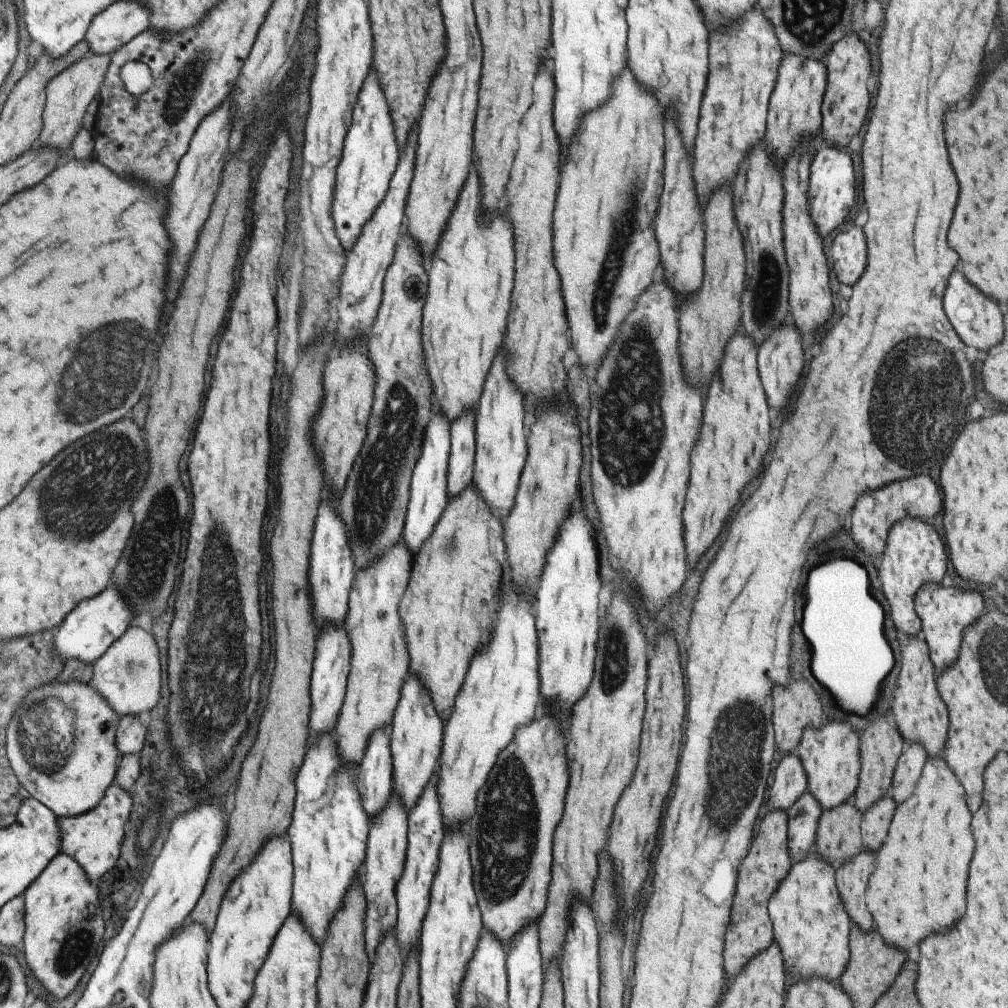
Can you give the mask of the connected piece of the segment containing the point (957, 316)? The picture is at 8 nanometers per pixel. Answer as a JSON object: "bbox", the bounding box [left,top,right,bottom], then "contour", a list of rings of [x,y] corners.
{"bbox":[943,272,1003,350],"contour":[[[951,272],[951,276],[949,276],[949,284],[943,294],[943,312],[961,342],[971,348],[987,350],[987,348],[999,344],[999,340],[1003,338],[1001,312],[999,312],[997,304],[989,298],[983,298],[983,294],[979,294],[959,272]]]}

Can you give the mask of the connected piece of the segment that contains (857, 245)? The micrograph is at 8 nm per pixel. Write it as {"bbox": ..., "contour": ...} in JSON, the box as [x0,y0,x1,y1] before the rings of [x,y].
{"bbox":[829,226,865,286],"contour":[[[857,226],[837,234],[829,248],[833,272],[839,282],[851,286],[865,268],[865,240]]]}

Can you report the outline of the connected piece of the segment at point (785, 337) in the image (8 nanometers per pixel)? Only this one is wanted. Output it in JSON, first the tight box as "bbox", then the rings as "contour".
{"bbox":[757,321,803,410],"contour":[[[784,321],[784,324],[778,326],[771,334],[771,338],[764,340],[757,350],[759,380],[761,380],[761,386],[765,390],[765,400],[773,410],[781,410],[787,404],[787,400],[797,384],[797,378],[801,374],[801,366],[803,366],[803,354],[801,354],[799,333],[791,321]]]}

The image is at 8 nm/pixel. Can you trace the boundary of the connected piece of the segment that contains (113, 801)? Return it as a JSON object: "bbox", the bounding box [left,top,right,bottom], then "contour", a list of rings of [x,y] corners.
{"bbox":[55,783,131,882],"contour":[[[112,783],[95,807],[72,817],[55,818],[55,824],[59,828],[59,854],[67,854],[69,858],[73,858],[79,864],[79,870],[85,872],[85,878],[89,882],[99,878],[109,868],[113,868],[119,856],[123,825],[131,812],[131,803],[129,793]]]}

